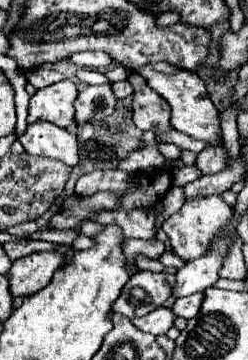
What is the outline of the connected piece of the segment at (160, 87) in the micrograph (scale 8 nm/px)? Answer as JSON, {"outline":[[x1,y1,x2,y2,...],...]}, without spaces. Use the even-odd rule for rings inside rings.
{"outline":[[148,63,148,65,140,67,136,73,144,77,144,81,150,89,154,89,158,95,162,95,166,99,166,103,174,111,174,117,170,119,170,123,176,131,186,133,194,139,202,139,208,145,216,145,222,141,222,137,220,137,220,113,214,107,214,103,210,101,208,91,196,73,174,67,170,63]]}

